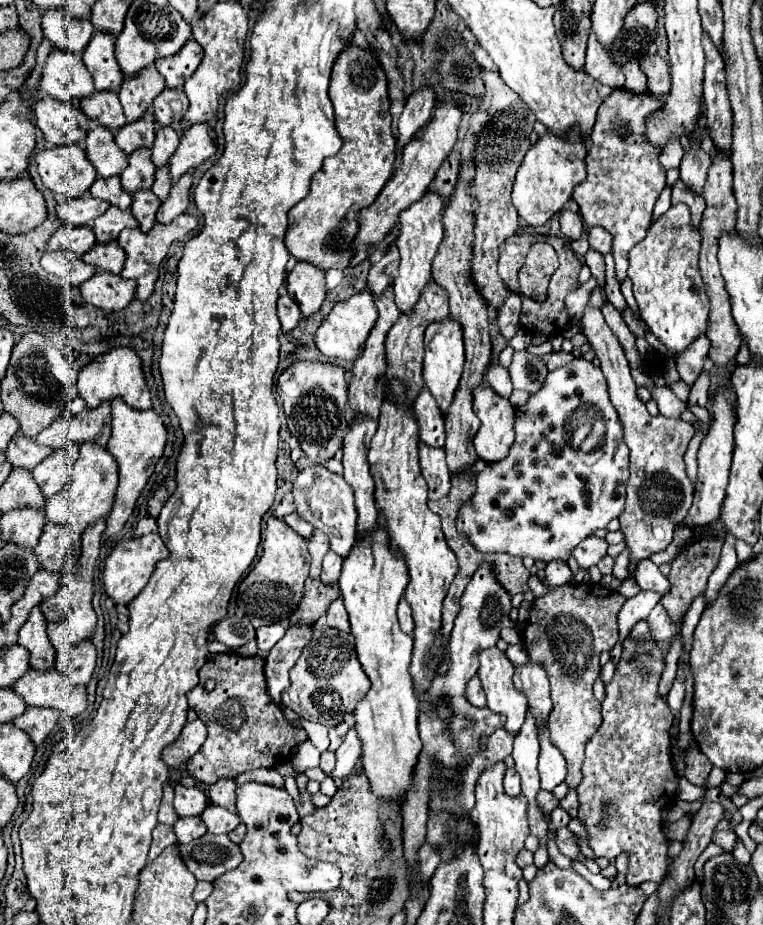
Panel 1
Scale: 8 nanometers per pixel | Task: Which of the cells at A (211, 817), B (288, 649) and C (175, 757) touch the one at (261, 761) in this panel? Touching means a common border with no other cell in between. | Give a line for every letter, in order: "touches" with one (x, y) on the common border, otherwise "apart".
A: apart
B: touches (266, 686)
C: touches (205, 738)

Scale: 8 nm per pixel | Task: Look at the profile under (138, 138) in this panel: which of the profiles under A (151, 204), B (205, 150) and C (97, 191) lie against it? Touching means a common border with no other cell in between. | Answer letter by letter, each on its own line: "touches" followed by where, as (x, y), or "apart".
A: apart
B: apart
C: apart

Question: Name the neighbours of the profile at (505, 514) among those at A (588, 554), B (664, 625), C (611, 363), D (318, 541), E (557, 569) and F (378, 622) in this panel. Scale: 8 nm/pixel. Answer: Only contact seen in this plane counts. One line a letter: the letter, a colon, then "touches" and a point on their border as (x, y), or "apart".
A: touches (579, 543)
B: apart
C: touches (622, 436)
D: apart
E: touches (557, 560)
F: apart

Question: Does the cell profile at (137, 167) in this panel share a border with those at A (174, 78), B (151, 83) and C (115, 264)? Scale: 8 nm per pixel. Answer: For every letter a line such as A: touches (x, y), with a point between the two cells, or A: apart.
A: apart
B: apart
C: apart

